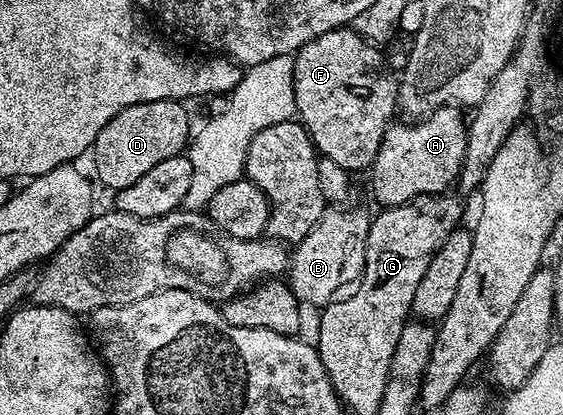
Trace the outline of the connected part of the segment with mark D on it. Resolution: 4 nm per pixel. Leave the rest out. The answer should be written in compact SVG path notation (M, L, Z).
M174 98L133 104L129 108L125 108L125 112L117 112L117 116L113 116L113 120L109 120L109 124L105 124L105 128L101 128L93 147L96 174L94 177L97 182L97 177L99 177L100 184L108 186L108 191L111 192L129 188L129 184L134 184L140 176L145 176L145 172L149 172L149 168L161 164L161 160L169 160L169 156L184 153L188 149L189 139L193 134L191 120L193 120L192 115L187 112L182 101Z

